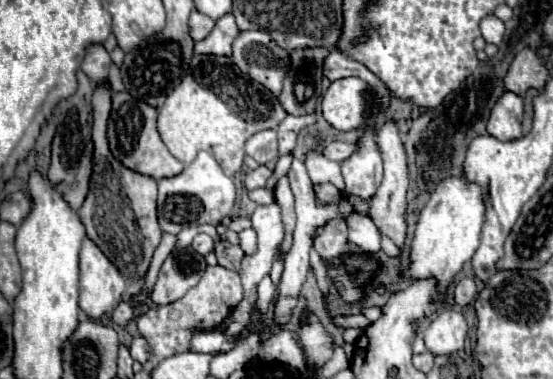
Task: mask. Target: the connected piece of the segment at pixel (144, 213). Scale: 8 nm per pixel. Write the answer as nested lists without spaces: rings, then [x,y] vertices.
[[[96,87],[94,97],[94,173],[90,181],[90,193],[78,211],[80,221],[86,227],[86,237],[94,241],[102,253],[120,269],[124,277],[132,277],[134,281],[144,277],[152,259],[152,253],[160,245],[160,225],[156,217],[156,181],[152,177],[138,175],[126,167],[122,167],[108,149],[106,139],[106,121],[110,115],[110,89]]]

